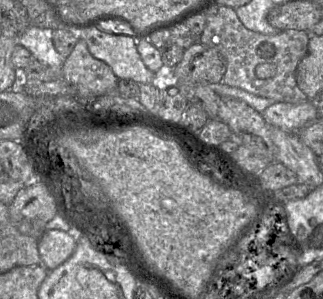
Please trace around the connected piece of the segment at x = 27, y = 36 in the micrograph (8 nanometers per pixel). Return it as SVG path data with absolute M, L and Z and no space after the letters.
M28 28L19 36L19 44L29 50L40 63L52 69L61 69L65 58L54 48L52 41L53 29Z

